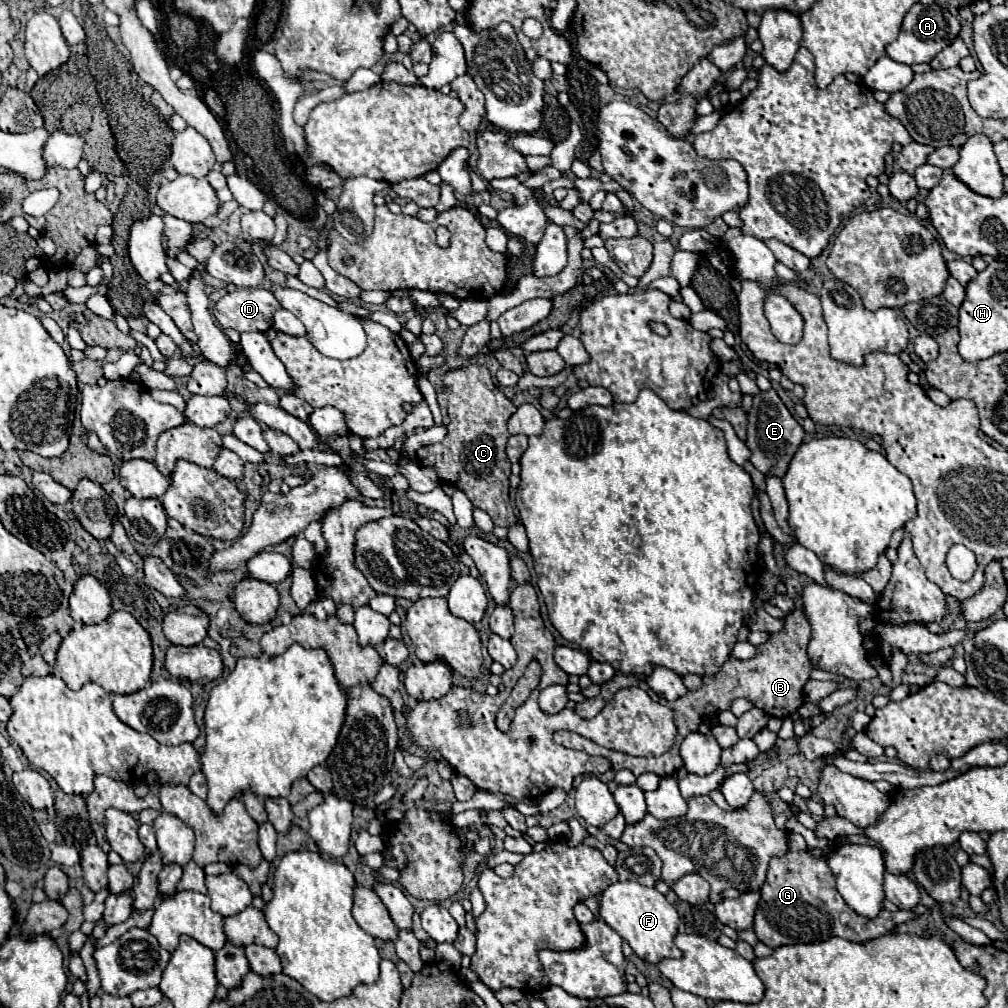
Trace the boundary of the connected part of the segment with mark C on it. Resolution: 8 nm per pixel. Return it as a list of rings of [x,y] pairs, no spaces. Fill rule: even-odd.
[[[468,364],[448,370],[442,376],[442,394],[448,406],[448,432],[440,444],[424,446],[418,450],[418,462],[432,464],[438,470],[442,482],[450,482],[466,492],[470,502],[490,514],[496,526],[508,528],[516,522],[510,504],[510,460],[506,456],[508,428],[506,422],[516,412],[516,406],[504,392],[492,382],[486,366]],[[490,420],[494,424],[490,424]]]

